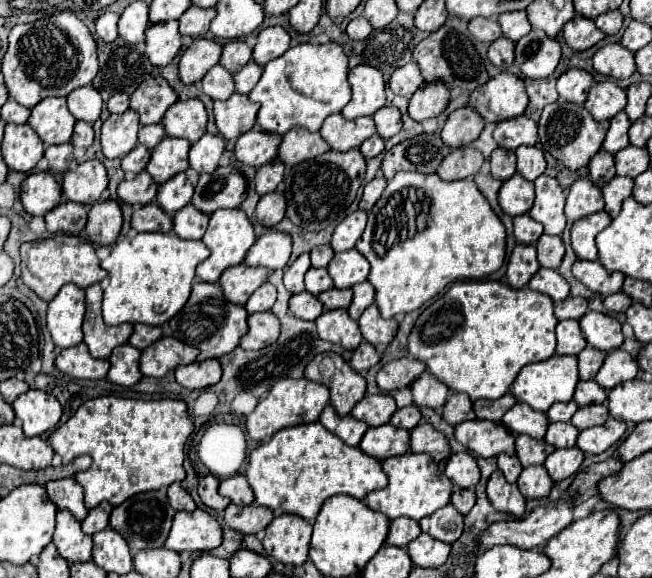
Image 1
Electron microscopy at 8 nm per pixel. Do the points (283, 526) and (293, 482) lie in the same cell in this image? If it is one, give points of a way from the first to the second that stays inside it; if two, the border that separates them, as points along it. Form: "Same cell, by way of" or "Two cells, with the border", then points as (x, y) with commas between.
Two cells, with the border (284, 513), (300, 516), (303, 520), (307, 520), (307, 522), (312, 523)

